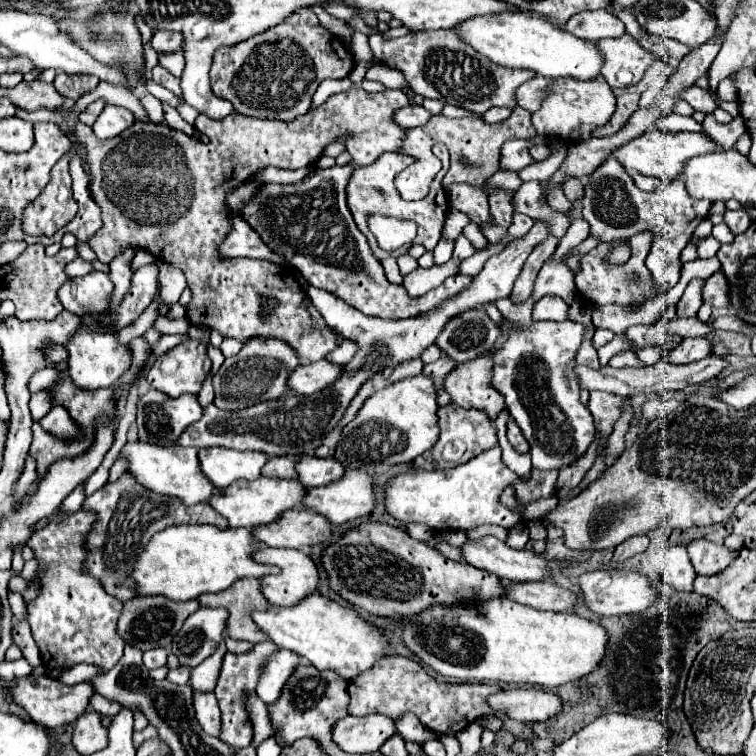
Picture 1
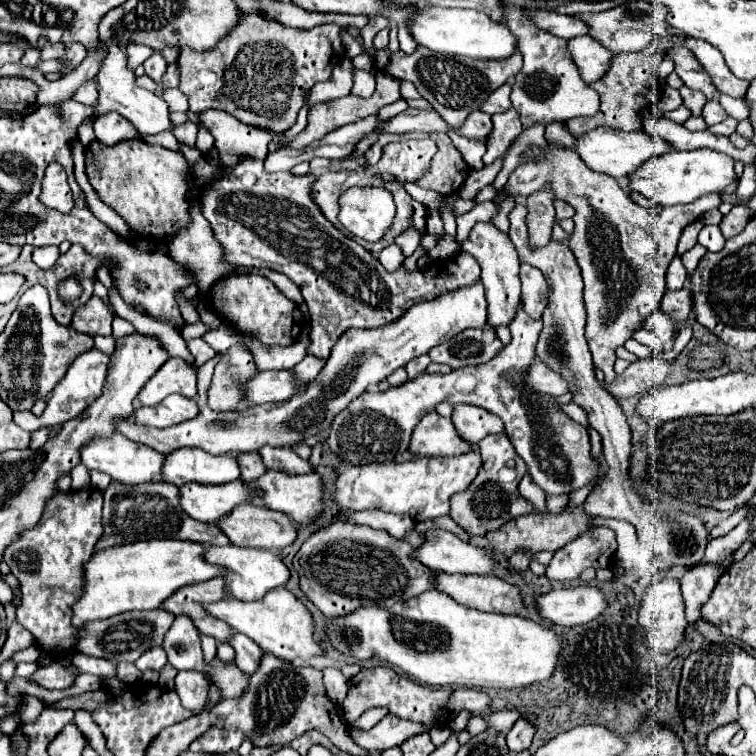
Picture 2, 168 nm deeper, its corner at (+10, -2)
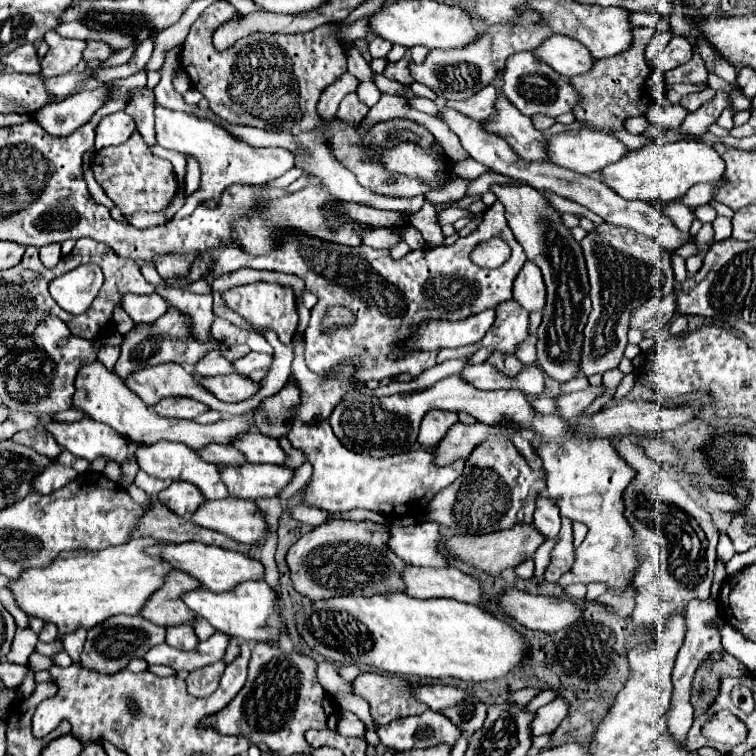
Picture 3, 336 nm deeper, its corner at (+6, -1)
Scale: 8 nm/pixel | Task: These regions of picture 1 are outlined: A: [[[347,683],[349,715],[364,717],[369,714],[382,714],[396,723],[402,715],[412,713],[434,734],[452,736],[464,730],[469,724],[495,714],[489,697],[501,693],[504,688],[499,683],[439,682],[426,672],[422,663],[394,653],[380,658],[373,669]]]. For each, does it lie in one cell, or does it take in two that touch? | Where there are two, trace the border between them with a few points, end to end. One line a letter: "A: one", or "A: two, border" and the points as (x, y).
A: one

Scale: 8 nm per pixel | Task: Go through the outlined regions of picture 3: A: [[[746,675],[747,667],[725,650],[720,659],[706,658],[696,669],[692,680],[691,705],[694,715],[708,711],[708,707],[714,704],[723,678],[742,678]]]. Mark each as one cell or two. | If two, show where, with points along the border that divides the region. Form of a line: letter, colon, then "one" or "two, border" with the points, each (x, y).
A: one

